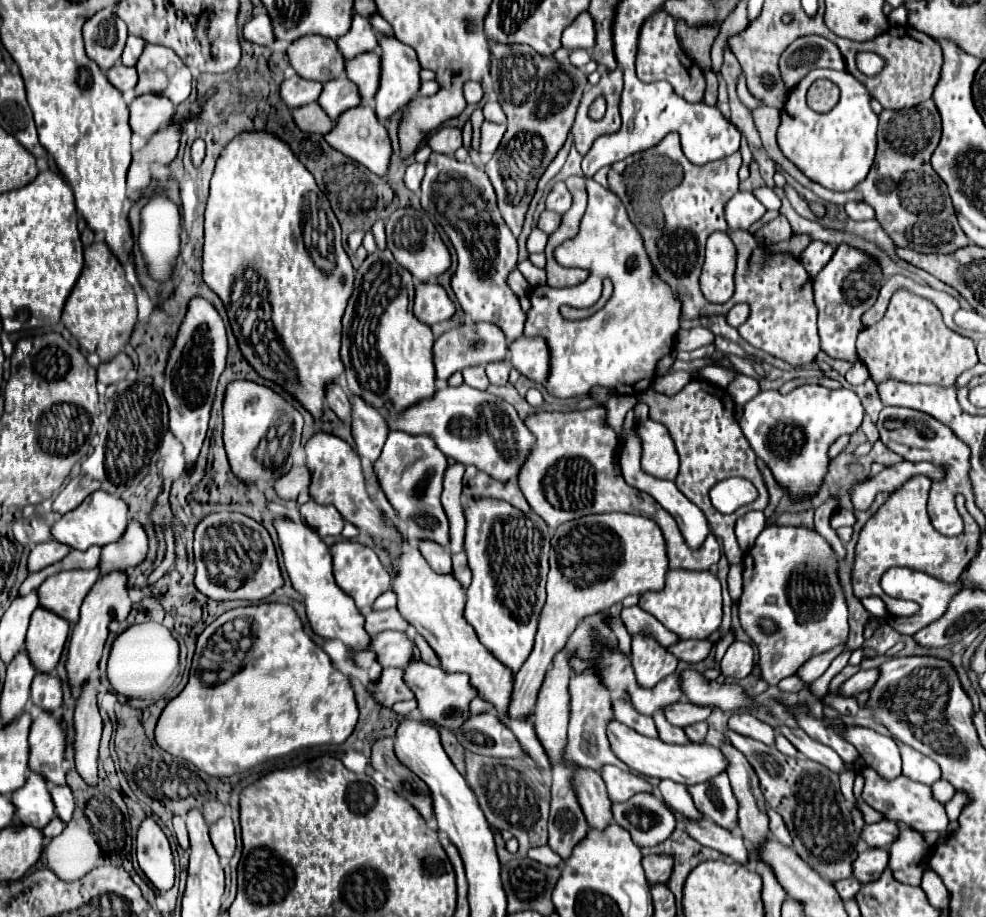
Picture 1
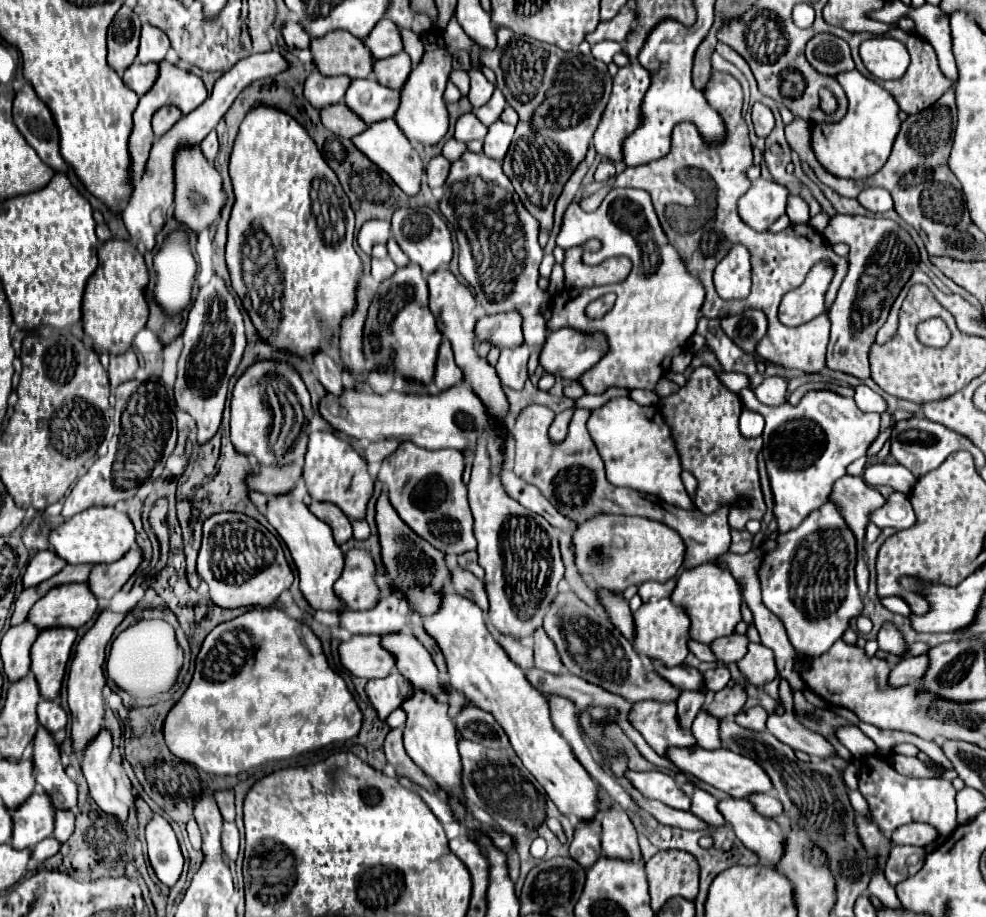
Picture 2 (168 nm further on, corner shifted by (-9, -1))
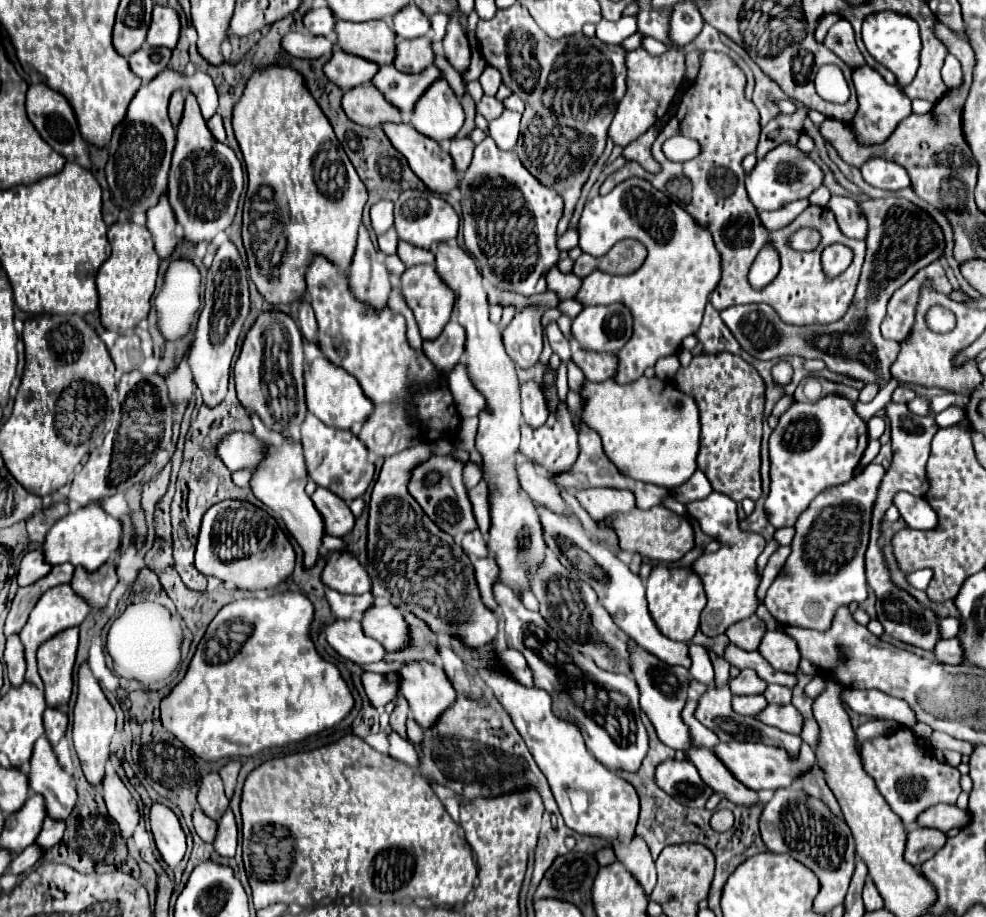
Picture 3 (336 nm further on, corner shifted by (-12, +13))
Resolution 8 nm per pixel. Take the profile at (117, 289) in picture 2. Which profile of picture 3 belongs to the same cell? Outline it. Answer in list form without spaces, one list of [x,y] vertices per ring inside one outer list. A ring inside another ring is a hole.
[[[115,222],[109,228],[109,242],[113,252],[97,274],[99,312],[101,312],[101,322],[107,330],[125,334],[133,330],[137,322],[141,322],[149,314],[151,296],[157,280],[159,256],[153,248],[153,238],[147,226],[139,226],[133,222]]]

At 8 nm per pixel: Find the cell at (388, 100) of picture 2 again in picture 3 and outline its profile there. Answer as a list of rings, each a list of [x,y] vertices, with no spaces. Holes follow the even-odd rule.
[[[389,64],[381,66],[381,72],[377,72],[377,76],[373,78],[373,84],[377,84],[377,88],[385,92],[385,98],[393,100],[393,104],[397,104],[401,112],[405,112],[405,120],[409,120],[409,114],[413,112],[417,100],[441,76],[443,72],[437,66],[429,66],[419,74],[405,74]]]

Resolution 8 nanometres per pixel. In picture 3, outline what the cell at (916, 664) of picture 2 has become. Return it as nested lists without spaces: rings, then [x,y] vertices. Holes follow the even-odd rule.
[[[957,638],[937,642],[937,648],[933,650],[933,654],[937,656],[937,660],[941,660],[945,664],[963,664],[965,662],[965,654],[963,654],[961,642]]]

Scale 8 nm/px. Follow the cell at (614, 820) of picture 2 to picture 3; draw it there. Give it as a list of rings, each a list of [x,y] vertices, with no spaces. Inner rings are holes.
[[[635,836],[629,844],[613,844],[617,860],[633,874],[633,878],[641,884],[645,896],[651,894],[655,888],[657,876],[655,876],[655,862],[649,854],[647,844]]]

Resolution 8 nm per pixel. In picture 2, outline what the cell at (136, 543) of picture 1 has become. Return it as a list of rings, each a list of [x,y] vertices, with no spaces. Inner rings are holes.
[[[134,546],[118,562],[94,566],[90,572],[90,578],[88,578],[90,590],[94,590],[96,598],[110,600],[128,582],[128,578],[136,572],[136,568],[142,564],[142,560],[144,560],[142,548]]]

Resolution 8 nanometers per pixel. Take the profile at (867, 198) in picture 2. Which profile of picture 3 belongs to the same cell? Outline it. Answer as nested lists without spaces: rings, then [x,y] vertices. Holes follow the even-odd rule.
[[[869,158],[861,166],[861,174],[865,182],[877,188],[885,190],[901,190],[911,186],[911,178],[905,168],[901,168],[897,162],[885,160],[885,158]]]

